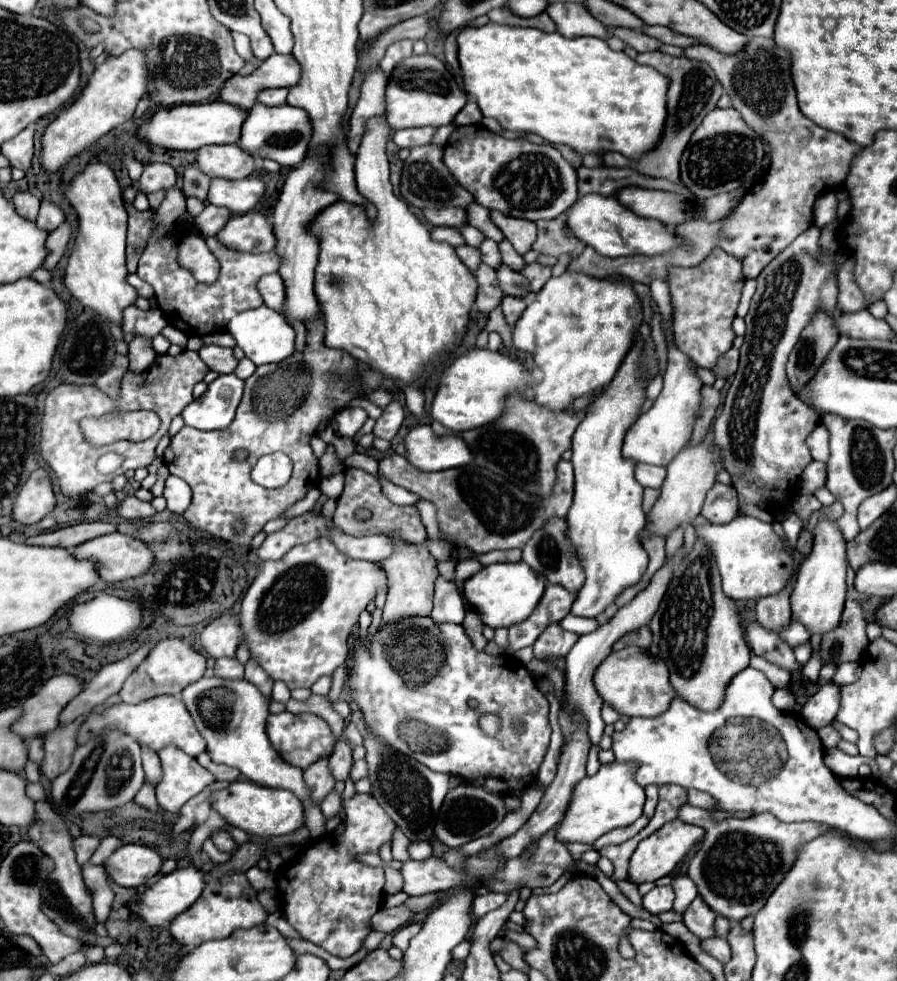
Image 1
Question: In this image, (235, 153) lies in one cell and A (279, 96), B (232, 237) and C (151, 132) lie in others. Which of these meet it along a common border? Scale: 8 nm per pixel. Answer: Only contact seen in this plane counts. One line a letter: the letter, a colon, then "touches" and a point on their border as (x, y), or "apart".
A: apart
B: apart
C: touches (217, 144)

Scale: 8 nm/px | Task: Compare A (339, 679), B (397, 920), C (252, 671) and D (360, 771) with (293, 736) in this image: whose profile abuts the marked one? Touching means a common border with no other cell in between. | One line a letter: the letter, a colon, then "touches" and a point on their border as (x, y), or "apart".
A: apart
B: apart
C: apart
D: apart

